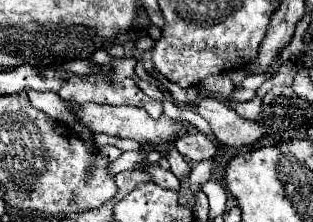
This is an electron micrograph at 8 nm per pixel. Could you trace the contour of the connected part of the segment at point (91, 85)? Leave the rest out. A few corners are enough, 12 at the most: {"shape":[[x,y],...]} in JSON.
{"shape":[[73,76],[59,96],[77,104],[131,104],[163,114],[131,78]]}

